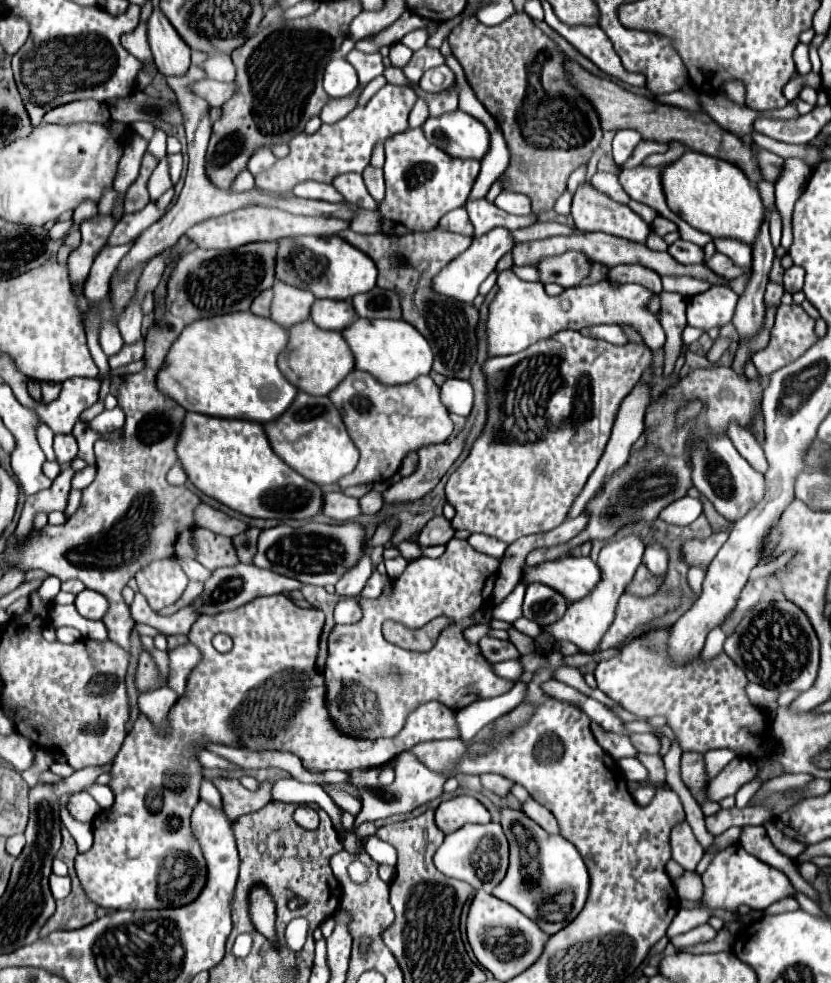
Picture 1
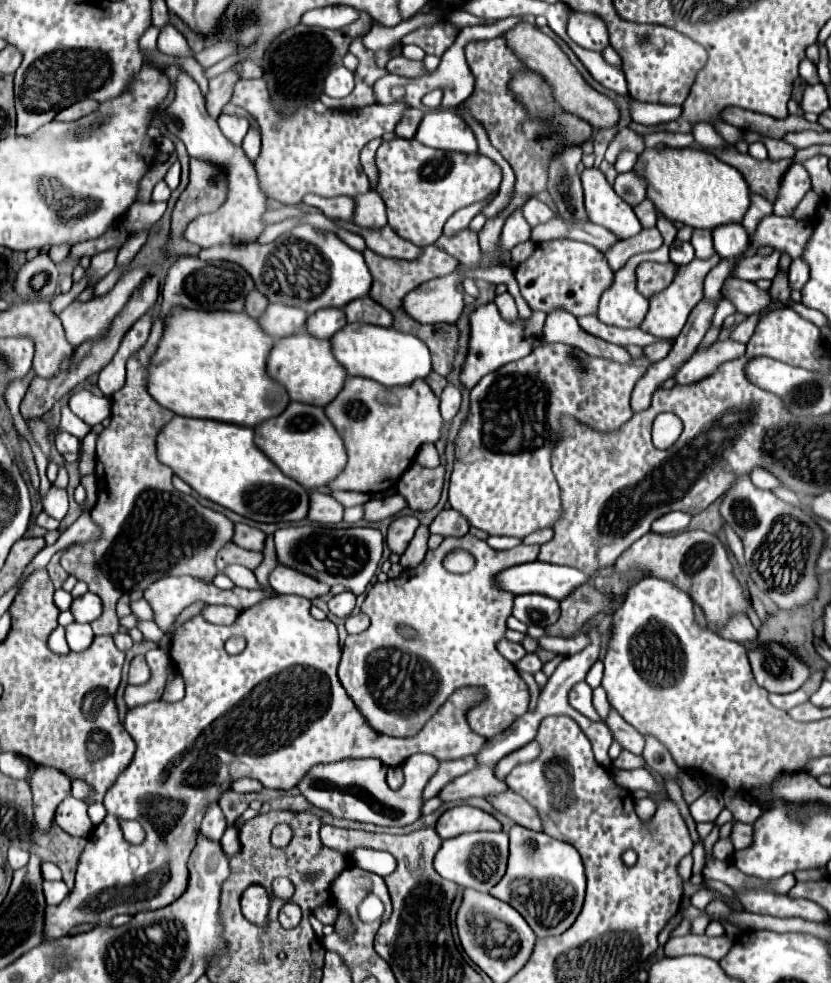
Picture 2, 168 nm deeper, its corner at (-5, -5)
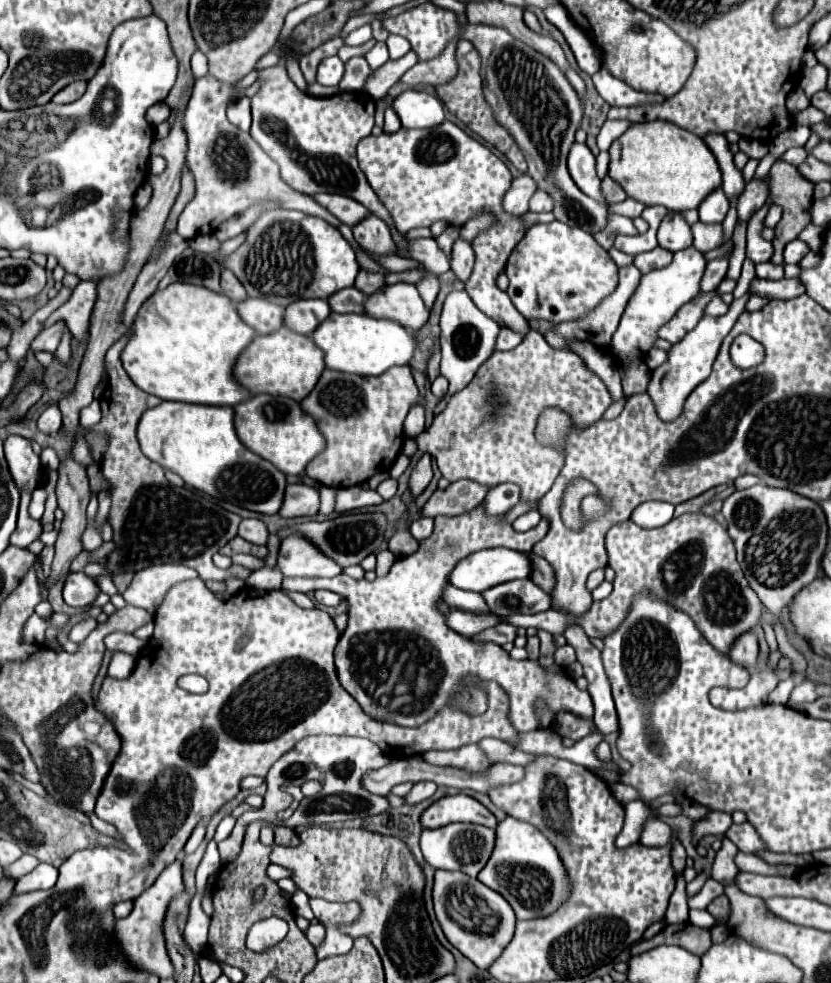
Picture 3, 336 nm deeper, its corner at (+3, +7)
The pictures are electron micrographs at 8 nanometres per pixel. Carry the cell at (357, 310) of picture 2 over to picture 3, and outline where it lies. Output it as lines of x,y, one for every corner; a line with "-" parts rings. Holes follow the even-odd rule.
355,286
343,288
339,292
335,292
335,296
329,298
329,306
333,312
365,312
365,294
359,292

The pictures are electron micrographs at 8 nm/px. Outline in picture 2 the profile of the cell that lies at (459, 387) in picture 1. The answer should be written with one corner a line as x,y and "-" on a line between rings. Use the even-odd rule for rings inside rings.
445,386
443,394
441,394
441,416
445,418
445,422
449,422
461,406
461,390
457,386

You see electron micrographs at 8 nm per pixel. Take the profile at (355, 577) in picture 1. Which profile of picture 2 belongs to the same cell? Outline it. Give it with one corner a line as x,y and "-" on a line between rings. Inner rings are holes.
351,592
337,594
327,602
327,606
329,606
331,614
335,614
339,618
347,618
355,608
355,594
351,594

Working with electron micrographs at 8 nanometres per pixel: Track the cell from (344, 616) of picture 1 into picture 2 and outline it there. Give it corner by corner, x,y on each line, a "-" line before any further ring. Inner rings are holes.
351,614
345,620
345,628
349,634
361,634
369,626
369,618
365,614

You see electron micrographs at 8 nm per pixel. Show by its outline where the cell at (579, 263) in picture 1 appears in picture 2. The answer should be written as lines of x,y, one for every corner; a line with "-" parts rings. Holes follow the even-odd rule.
557,238
535,244
535,252
515,268
519,292
531,310
547,314
555,308
563,308
575,318
597,312
599,296
611,288
613,274
615,272
609,268
603,252
591,244
571,238

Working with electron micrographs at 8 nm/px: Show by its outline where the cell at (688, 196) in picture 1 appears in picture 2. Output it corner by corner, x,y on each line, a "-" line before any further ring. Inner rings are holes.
645,148
633,172
645,176
647,198
661,214
693,228
713,230
721,224
741,222
749,208
749,188
741,172
701,148

